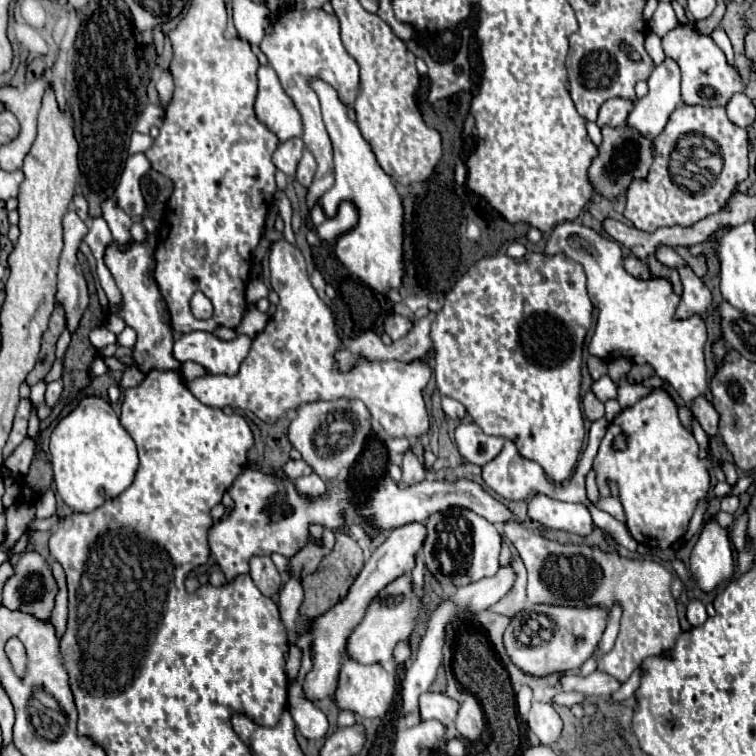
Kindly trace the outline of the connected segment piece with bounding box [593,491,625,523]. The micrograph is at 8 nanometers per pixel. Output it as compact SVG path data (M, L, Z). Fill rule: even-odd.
M613 491L613 495L611 497L601 497L597 503L593 503L597 509L601 509L601 511L607 511L611 517L615 517L617 521L621 521L621 523L625 523L625 513L623 513L623 507L621 507L621 503L619 503L619 499L617 499L617 491Z

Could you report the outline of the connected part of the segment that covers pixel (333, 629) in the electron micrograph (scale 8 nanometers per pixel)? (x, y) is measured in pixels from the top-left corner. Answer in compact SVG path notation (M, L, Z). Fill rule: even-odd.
M409 523L403 527L397 527L389 533L389 537L385 539L383 545L379 545L373 555L371 561L365 563L365 567L361 569L359 577L355 579L351 591L347 593L347 599L343 599L343 603L337 603L335 607L331 607L331 611L323 613L319 619L313 621L311 627L311 635L313 635L313 669L311 673L307 673L305 681L301 683L303 687L303 695L309 701L319 701L325 697L331 697L337 689L337 679L339 679L339 669L343 663L343 657L347 655L347 639L351 635L351 631L361 623L361 619L365 617L365 611L369 607L369 603L375 599L375 595L393 579L397 579L399 575L411 573L411 569L415 567L415 555L421 551L423 547L423 535L425 535L425 527L423 523Z

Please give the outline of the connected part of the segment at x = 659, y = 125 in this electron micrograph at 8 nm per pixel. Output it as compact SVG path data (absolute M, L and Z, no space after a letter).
M665 57L649 77L649 93L635 103L635 111L627 117L627 123L647 137L657 137L667 125L671 113L677 109L681 101L679 93L681 71L679 65Z

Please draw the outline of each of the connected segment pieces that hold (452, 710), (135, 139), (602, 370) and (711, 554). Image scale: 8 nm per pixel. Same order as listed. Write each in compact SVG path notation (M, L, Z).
M423 693L419 697L419 709L421 709L421 719L437 719L441 723L451 723L457 715L459 703L455 703L449 695L443 693Z
M133 133L130 138L128 153L145 153L149 147L153 145L151 135L143 135L143 133Z
M589 357L587 359L587 367L589 367L589 373L591 373L591 377L597 381L599 377L603 377L603 375L607 375L607 363L603 361L603 359L599 359L599 357Z
M711 519L691 551L691 573L697 587L711 593L719 583L733 575L733 547L729 533Z

